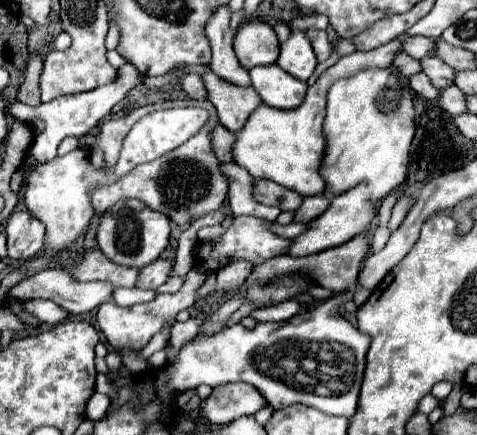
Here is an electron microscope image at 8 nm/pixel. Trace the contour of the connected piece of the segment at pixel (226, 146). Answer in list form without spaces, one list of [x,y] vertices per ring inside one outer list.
[[[216,125],[216,129],[212,129],[212,149],[218,161],[232,161],[232,145],[234,145],[234,135],[222,125]]]

